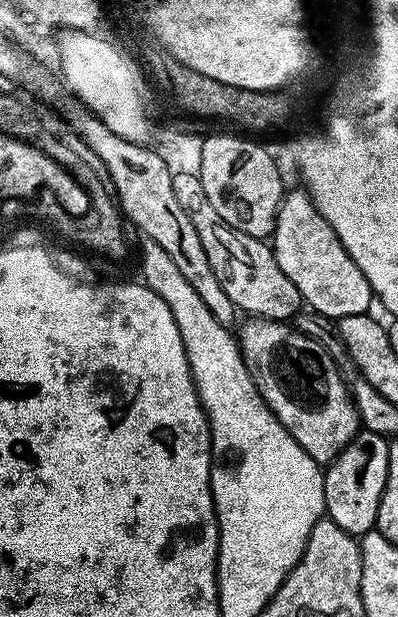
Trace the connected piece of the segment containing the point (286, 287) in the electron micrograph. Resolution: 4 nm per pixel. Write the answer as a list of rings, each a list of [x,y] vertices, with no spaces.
[[[183,173],[172,176],[174,196],[178,196],[178,204],[190,216],[190,224],[194,224],[194,232],[198,232],[198,240],[202,240],[202,252],[206,252],[206,260],[210,260],[210,268],[214,276],[218,276],[218,284],[222,284],[222,292],[230,296],[237,311],[254,318],[265,318],[271,322],[288,322],[299,312],[302,299],[298,288],[294,288],[290,276],[278,268],[278,260],[272,253],[267,241],[246,236],[246,232],[238,232],[218,216],[218,212],[206,200],[206,192],[202,190],[200,175]]]

